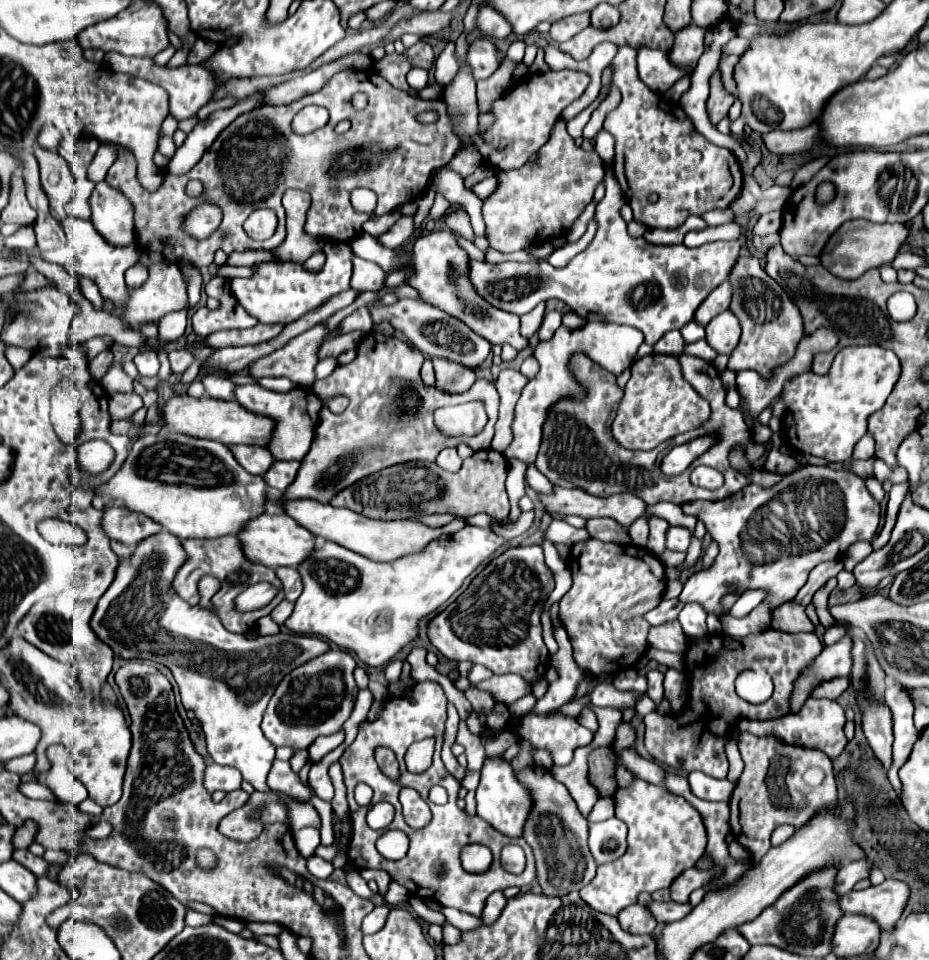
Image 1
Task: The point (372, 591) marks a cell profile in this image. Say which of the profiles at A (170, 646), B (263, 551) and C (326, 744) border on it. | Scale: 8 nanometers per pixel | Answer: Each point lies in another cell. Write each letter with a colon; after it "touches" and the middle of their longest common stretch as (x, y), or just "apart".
A: touches (308, 634)
B: touches (309, 554)
C: apart

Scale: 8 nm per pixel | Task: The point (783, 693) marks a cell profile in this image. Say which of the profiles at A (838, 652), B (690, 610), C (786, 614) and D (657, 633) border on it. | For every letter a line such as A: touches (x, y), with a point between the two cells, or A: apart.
A: touches (798, 679)
B: touches (697, 637)
C: touches (789, 632)
D: touches (686, 645)

